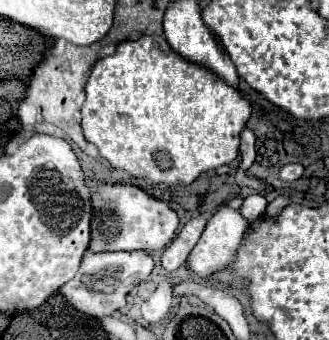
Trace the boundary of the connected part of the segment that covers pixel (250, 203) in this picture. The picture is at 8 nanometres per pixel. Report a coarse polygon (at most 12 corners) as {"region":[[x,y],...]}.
{"region":[[251,194],[241,204],[241,214],[253,222],[265,214],[263,194]]}

